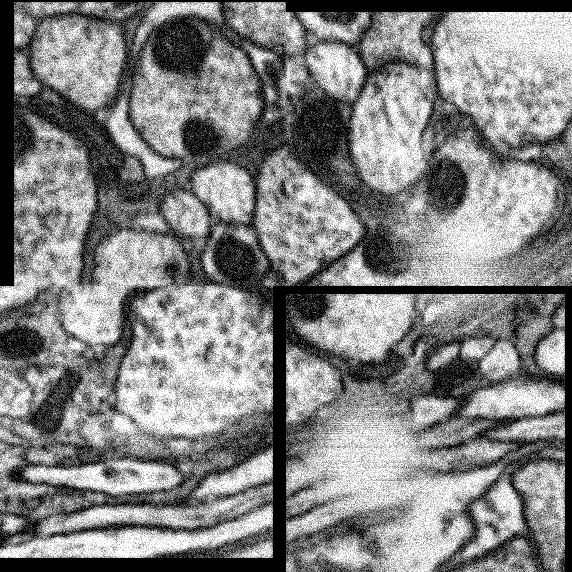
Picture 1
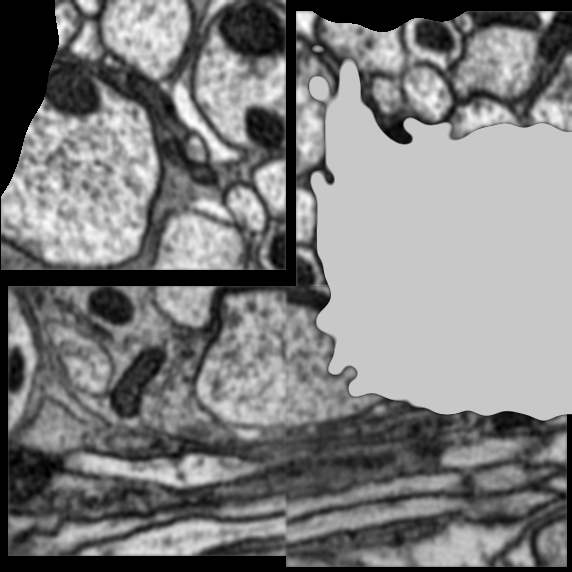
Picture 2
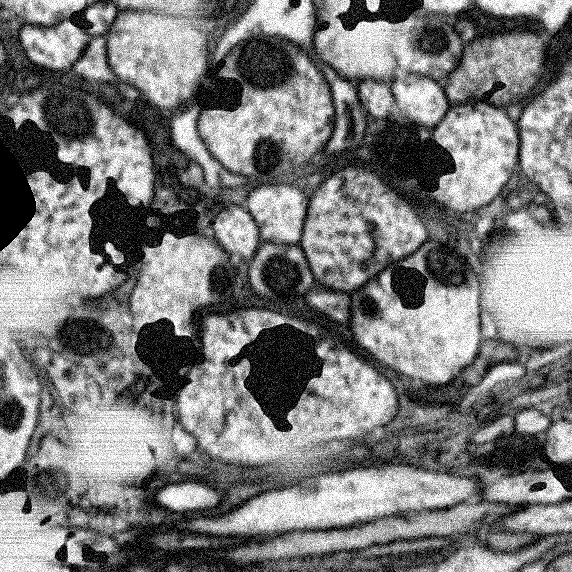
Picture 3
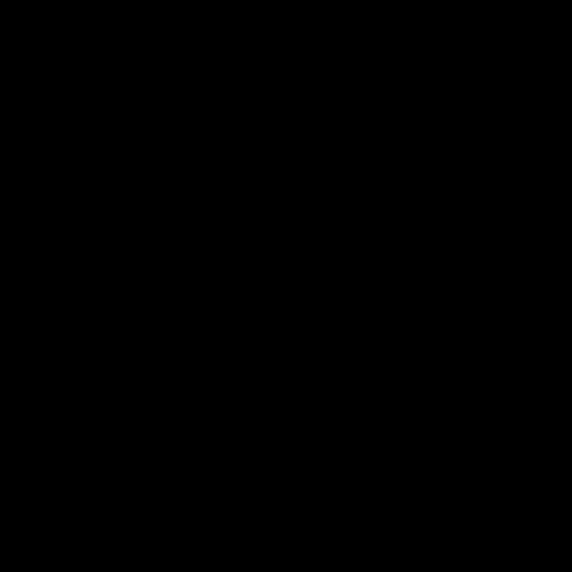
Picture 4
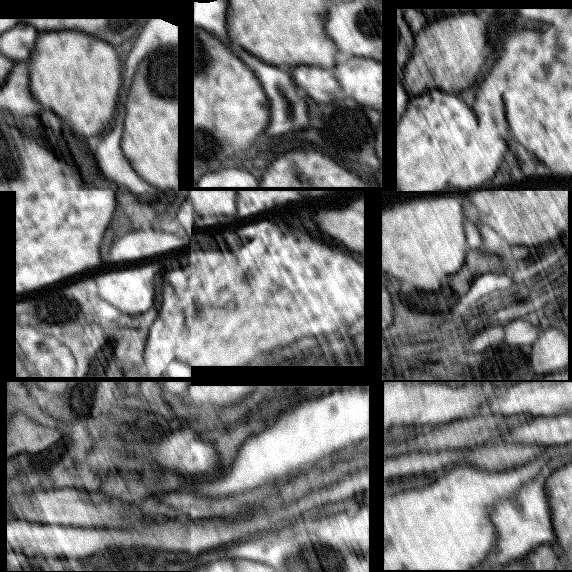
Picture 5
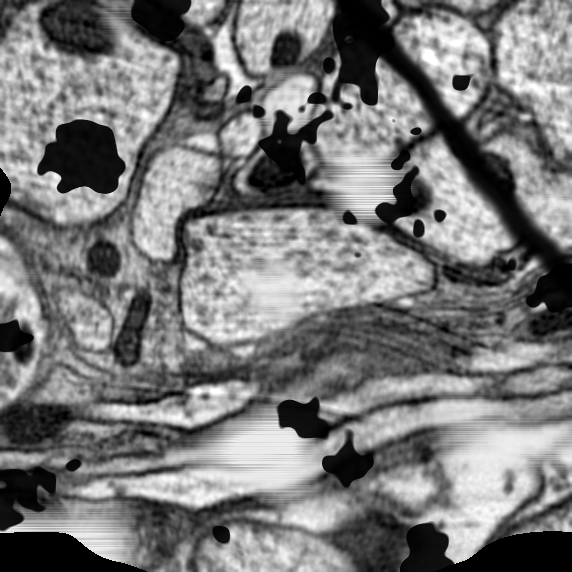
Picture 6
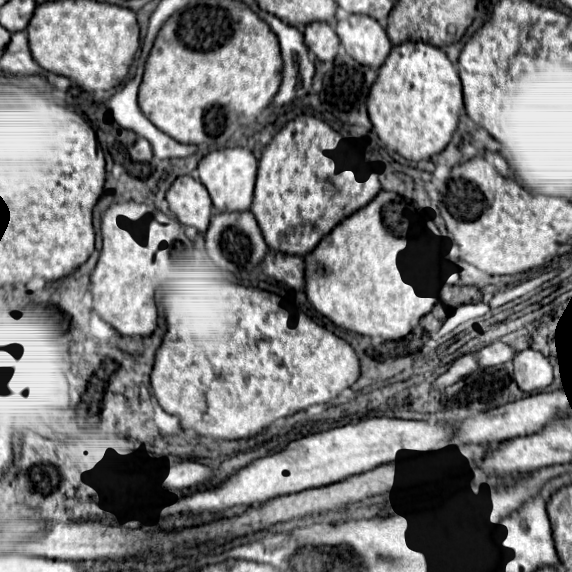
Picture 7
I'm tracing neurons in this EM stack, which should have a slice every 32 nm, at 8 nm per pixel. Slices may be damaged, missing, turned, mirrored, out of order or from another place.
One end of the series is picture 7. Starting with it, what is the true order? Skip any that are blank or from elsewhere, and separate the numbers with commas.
7, 3, 5, 1, 6, 2

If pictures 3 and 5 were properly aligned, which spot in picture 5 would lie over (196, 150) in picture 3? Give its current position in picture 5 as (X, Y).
(122, 174)

